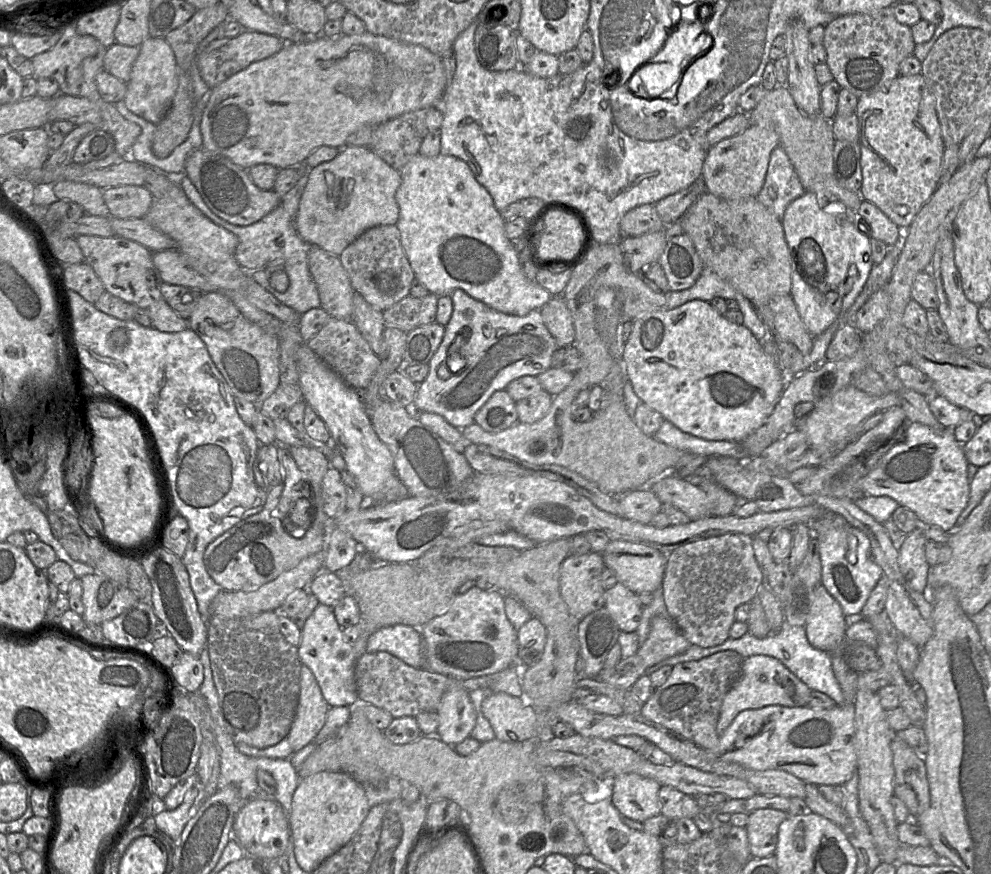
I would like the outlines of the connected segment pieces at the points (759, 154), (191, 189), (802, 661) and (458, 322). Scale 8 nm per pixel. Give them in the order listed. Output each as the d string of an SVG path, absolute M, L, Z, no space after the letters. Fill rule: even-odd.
M750 125L743 132L710 147L702 168L705 190L717 197L733 200L755 197L761 192L772 151L780 138L772 127Z
M183 173L178 177L172 177L172 179L174 179L176 183L179 183L188 199L206 217L237 236L238 245L235 252L236 260L242 268L251 272L252 278L260 286L275 296L275 298L282 304L294 309L298 314L303 314L312 308L320 307L318 289L308 266L309 244L299 236L294 226L294 219L288 215L281 204L279 204L259 221L251 225L239 226L231 224L217 216L205 203L199 191L186 173ZM277 257L283 257L285 259L283 269L289 278L289 287L285 292L279 292L270 285L270 272L266 269L268 261Z
M785 619L781 629L777 633L768 634L764 638L757 638L747 632L739 639L728 638L720 645L713 647L700 647L691 645L684 653L677 654L649 667L645 675L650 675L664 665L671 667L682 662L697 661L724 650L733 650L744 658L754 655L772 656L778 659L790 672L800 679L808 688L826 694L833 699L837 705L846 703L845 697L836 680L831 664L831 653L824 652L813 647L807 639L805 626L792 626Z
M461 289L451 293L453 313L445 326L443 340L431 358L429 374L418 385L412 409L416 412L431 412L442 416L457 429L474 423L476 412L498 390L522 376L538 376L551 368L552 356L559 348L556 340L544 324L540 310L530 311L525 316L516 316L492 309L481 301L470 297Z

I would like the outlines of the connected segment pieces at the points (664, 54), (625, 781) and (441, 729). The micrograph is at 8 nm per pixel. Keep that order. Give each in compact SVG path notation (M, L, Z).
M699 20L678 25L662 49L652 57L653 63L639 72L648 94L658 95L680 85L679 64L686 57L694 58L708 46L707 39L699 37L703 32L703 24Z
M635 773L616 776L611 784L611 800L621 815L644 822L661 813L661 785Z
M461 683L443 694L436 713L439 724L434 736L452 747L468 738L476 724L469 691Z

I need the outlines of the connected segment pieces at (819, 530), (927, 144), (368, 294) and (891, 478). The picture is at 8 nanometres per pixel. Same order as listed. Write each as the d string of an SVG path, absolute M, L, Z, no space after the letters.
M826 511L822 517L806 525L811 529L810 538L819 541L821 584L840 604L848 620L859 617L872 590L883 576L881 567L872 557L869 539L862 531L850 525L842 515L832 511Z
M899 75L886 89L859 97L856 114L859 121L862 185L860 195L876 205L898 227L909 227L921 207L938 187L938 176L945 145L941 136L935 101L923 75Z
M379 225L366 230L338 257L355 293L359 293L376 309L384 312L410 295L415 273L402 248L401 234L396 225Z
M909 423L906 426L904 438L899 443L895 444L885 455L881 457L876 466L863 478L858 481L858 489L864 496L888 496L894 499L900 506L911 510L917 517L922 526L935 526L945 532L953 532L953 527L957 518L967 506L970 493L970 480L968 478L969 462L965 456L962 445L956 440L952 429L943 429L942 431L935 431L934 429L920 423Z

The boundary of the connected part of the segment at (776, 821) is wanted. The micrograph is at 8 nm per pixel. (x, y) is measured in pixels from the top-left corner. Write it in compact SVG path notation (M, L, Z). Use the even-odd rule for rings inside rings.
M770 808L758 809L748 814L747 831L751 858L766 858L774 855L778 828L789 816L788 813Z

